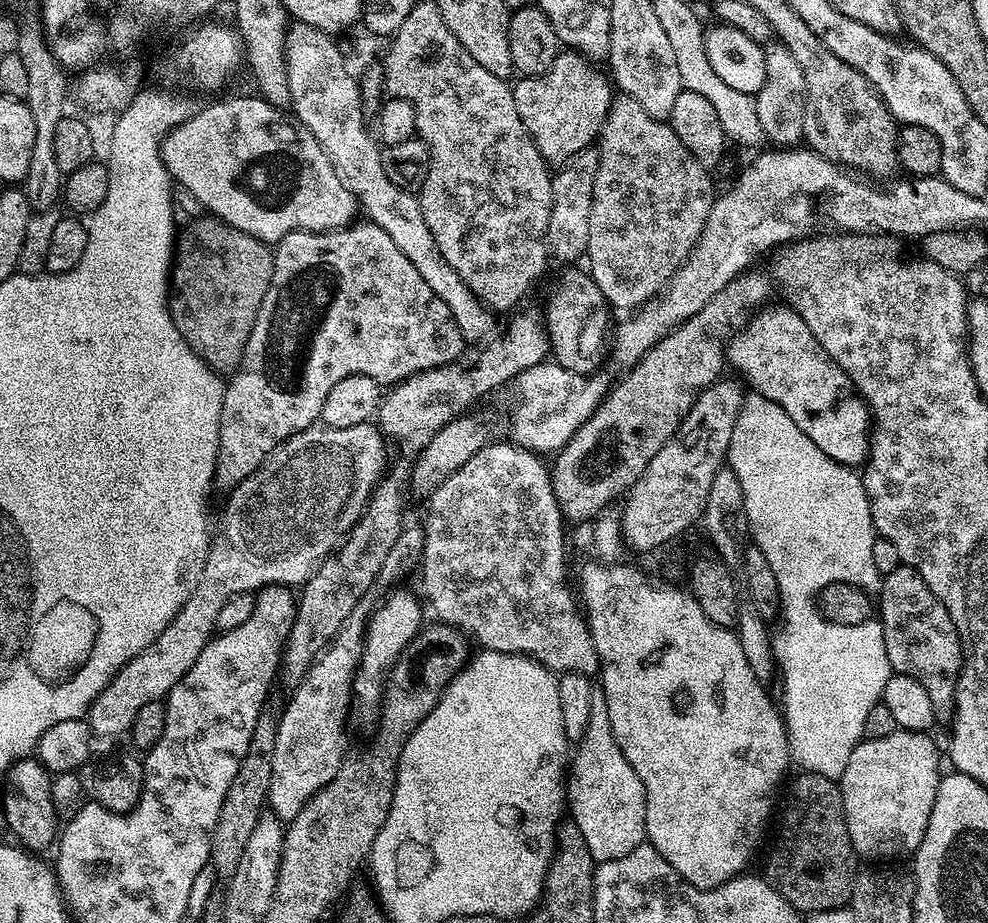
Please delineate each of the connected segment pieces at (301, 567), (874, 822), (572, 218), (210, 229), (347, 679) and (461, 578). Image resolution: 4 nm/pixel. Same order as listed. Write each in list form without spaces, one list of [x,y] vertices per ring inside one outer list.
[[[369,422],[345,428],[313,426],[294,434],[285,444],[280,444],[268,455],[254,474],[250,474],[238,487],[227,493],[228,501],[224,504],[224,513],[220,516],[220,529],[215,529],[211,537],[206,562],[190,598],[174,614],[170,626],[142,650],[98,694],[98,698],[88,707],[86,717],[89,726],[97,737],[120,736],[131,733],[132,723],[142,710],[142,706],[155,700],[164,700],[168,691],[198,662],[198,654],[207,646],[217,631],[216,623],[222,606],[234,594],[239,592],[255,593],[266,584],[285,586],[303,586],[315,574],[323,560],[329,559],[340,547],[341,540],[358,522],[358,518],[368,505],[377,484],[385,475],[384,459],[388,452],[384,449],[386,436],[375,423]]]
[[[897,728],[885,738],[863,739],[840,779],[843,810],[857,857],[896,858],[915,853],[925,837],[942,769],[930,734]]]
[[[596,146],[583,148],[552,177],[552,205],[546,243],[553,261],[580,262],[585,259],[590,242],[590,202],[594,198],[594,174],[598,170],[599,153]]]
[[[196,218],[186,224],[174,245],[168,309],[172,312],[172,320],[178,330],[184,335],[185,342],[214,371],[231,374],[240,365],[250,330],[262,306],[262,298],[266,298],[266,290],[272,281],[274,252],[263,240],[230,226],[224,220]]]
[[[365,598],[354,606],[332,643],[312,663],[302,682],[291,689],[292,697],[284,713],[279,713],[266,804],[281,822],[295,818],[306,801],[331,782],[349,751],[348,711],[352,708],[352,688],[354,692],[364,653],[364,635],[374,611],[370,601]]]
[[[489,442],[427,497],[428,521],[422,524],[424,558],[418,565],[424,571],[423,599],[426,604],[428,599],[437,621],[459,628],[477,640],[481,649],[530,656],[553,673],[581,672],[592,678],[600,670],[598,650],[578,611],[577,597],[574,592],[572,597],[564,581],[566,521],[554,498],[549,465],[540,460],[537,453],[511,442]]]

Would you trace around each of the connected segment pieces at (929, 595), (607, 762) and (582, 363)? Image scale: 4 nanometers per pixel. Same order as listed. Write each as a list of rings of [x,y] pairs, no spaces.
[[[909,564],[892,568],[880,581],[878,619],[885,634],[886,656],[893,673],[908,675],[926,690],[937,721],[951,721],[956,707],[956,683],[964,665],[960,635],[942,602]]]
[[[594,684],[591,688],[588,723],[576,747],[570,760],[566,782],[566,804],[569,815],[582,832],[582,837],[585,838],[596,864],[623,858],[625,854],[630,854],[630,850],[634,850],[646,840],[645,787],[642,786],[642,780],[638,778],[637,772],[622,754],[621,748],[617,746],[613,731],[610,730],[604,688],[599,684]]]
[[[568,266],[560,276],[556,284],[556,293],[548,300],[548,320],[546,316],[546,331],[550,345],[551,355],[555,363],[560,364],[566,370],[574,370],[579,376],[587,376],[597,371],[600,359],[606,356],[606,340],[604,334],[608,326],[608,312],[610,305],[605,300],[602,290],[592,280],[591,275],[583,267]]]

